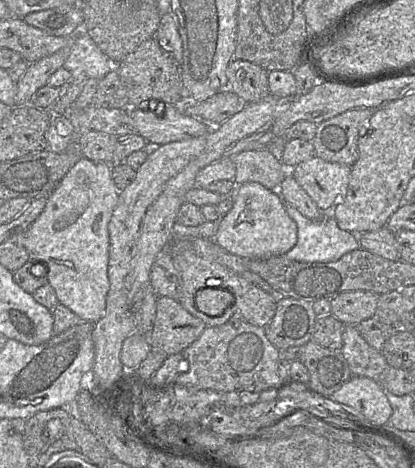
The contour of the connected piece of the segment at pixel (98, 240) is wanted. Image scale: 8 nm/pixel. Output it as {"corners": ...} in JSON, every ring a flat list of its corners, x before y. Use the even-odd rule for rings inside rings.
{"corners":[[80,157,50,193,38,218,24,231,29,259,45,265,47,283,55,290,59,304,70,309,82,322,96,323,106,309,108,223,119,192,112,178,111,164]]}

